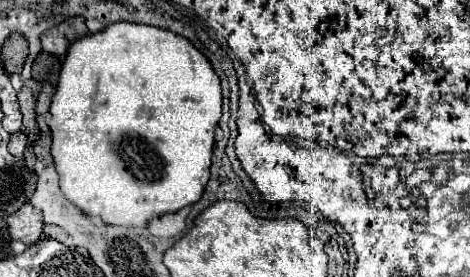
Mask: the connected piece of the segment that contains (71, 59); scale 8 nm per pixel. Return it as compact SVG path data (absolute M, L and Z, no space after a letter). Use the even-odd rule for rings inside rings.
M111 23L103 31L91 33L89 37L81 37L81 41L73 41L69 45L69 53L65 55L65 61L61 65L59 73L59 83L55 87L53 99L51 99L51 155L55 159L55 171L59 175L59 187L65 195L67 201L71 201L75 207L79 207L85 215L99 217L105 223L111 225L129 225L129 227L143 227L147 225L149 219L169 213L169 211L179 211L185 205L195 203L207 181L209 181L209 165L211 165L211 153L213 153L213 143L215 143L215 129L217 123L223 115L221 109L221 79L215 73L213 65L209 59L185 37L169 31L169 29L157 29L153 25L141 25L141 23Z

